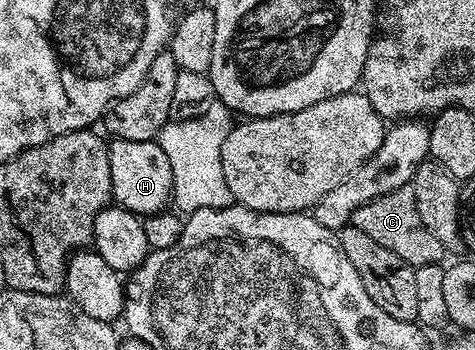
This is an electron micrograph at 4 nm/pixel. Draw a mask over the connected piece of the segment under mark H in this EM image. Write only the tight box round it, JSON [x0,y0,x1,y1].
[108,139,174,216]

